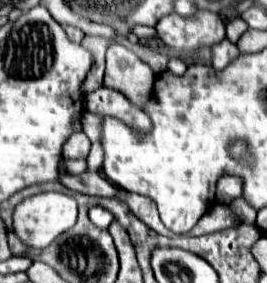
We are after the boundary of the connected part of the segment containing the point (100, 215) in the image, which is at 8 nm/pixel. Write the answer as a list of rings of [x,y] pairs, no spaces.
[[[91,206],[91,208],[89,208],[89,218],[91,218],[91,222],[93,222],[95,226],[99,226],[99,228],[109,228],[109,224],[111,224],[111,220],[113,220],[113,214],[111,214],[109,210],[101,208],[101,206]]]

